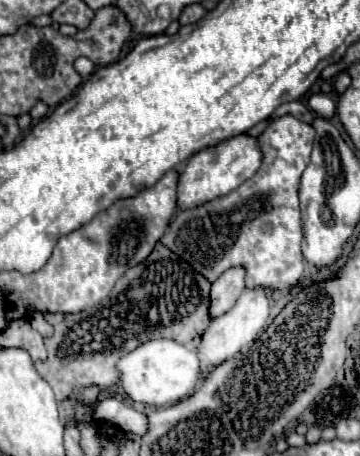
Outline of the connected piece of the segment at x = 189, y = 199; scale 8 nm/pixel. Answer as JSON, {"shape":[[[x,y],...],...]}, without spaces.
{"shape":[[[239,135],[215,147],[195,153],[179,173],[179,185],[177,185],[179,209],[193,209],[195,205],[203,205],[205,201],[213,201],[215,197],[231,193],[243,181],[247,181],[259,169],[259,165],[261,165],[261,151],[257,139],[249,135]]]}

